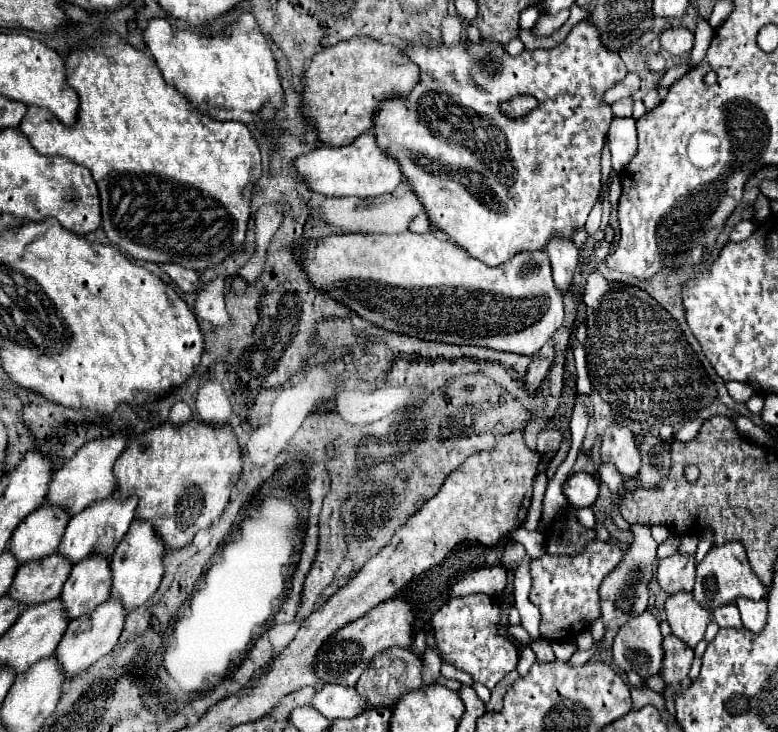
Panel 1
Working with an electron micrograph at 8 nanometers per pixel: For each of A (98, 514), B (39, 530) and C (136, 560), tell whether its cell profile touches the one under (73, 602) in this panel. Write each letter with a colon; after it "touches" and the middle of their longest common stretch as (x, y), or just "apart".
A: touches (91, 555)
B: apart
C: touches (111, 576)

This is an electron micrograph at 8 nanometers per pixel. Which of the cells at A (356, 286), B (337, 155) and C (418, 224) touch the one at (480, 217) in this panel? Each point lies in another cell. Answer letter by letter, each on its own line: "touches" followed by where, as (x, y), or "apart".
A: touches (470, 254)
B: touches (387, 154)
C: touches (430, 225)

